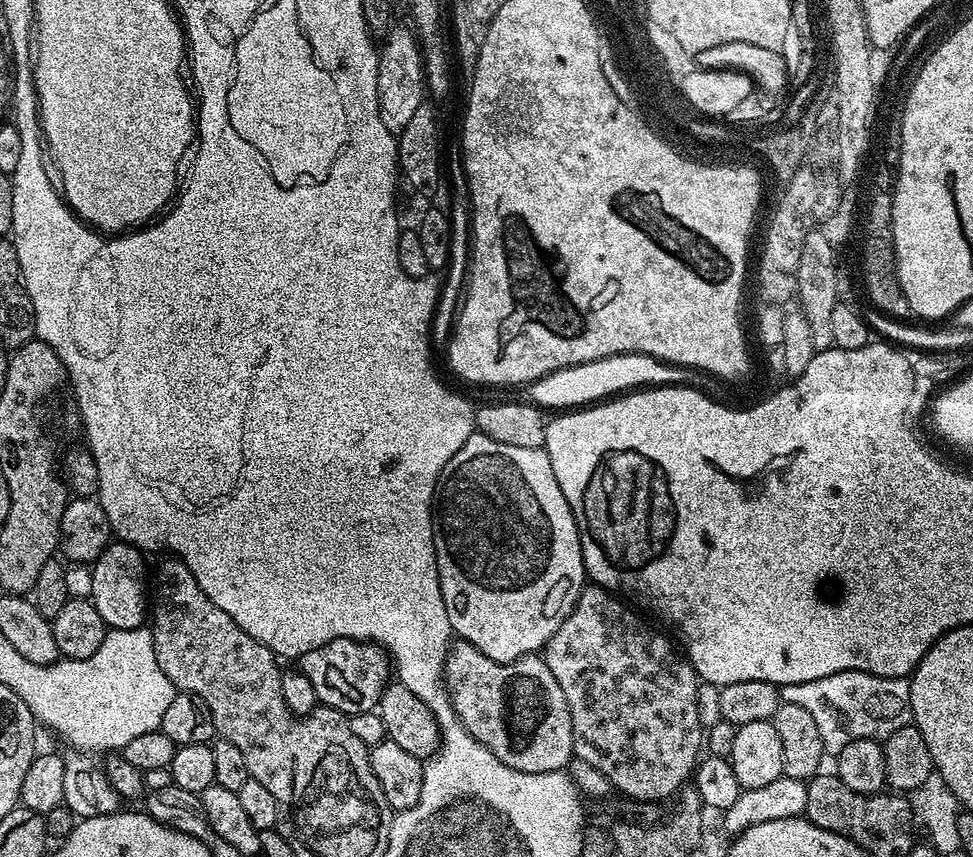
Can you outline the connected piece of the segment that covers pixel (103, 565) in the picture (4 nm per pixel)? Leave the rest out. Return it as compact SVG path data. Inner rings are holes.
M123 542L109 543L104 553L91 565L92 605L102 614L109 629L130 630L141 627L146 620L146 600L144 604L144 560L141 549Z

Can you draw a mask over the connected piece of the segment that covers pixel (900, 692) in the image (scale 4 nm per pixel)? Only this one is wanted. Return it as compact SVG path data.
M839 672L826 678L814 678L814 682L798 682L786 684L779 689L783 703L803 706L818 725L818 734L822 734L825 753L835 754L846 746L846 742L855 740L883 741L894 730L902 730L907 724L913 723L912 707L910 706L910 686L903 676L876 676L872 672Z

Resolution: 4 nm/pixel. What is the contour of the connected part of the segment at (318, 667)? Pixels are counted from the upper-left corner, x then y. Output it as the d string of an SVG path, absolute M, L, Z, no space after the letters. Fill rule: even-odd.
M350 638L326 642L326 646L318 646L299 657L298 664L302 675L310 678L317 701L329 708L337 708L347 717L373 711L390 680L389 657L371 642Z

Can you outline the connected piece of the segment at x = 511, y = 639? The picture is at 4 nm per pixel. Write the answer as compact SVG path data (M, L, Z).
M474 434L470 437L458 450L458 454L454 454L454 458L450 458L450 462L446 462L436 483L432 533L436 547L436 565L442 590L442 602L446 602L446 614L450 618L452 631L459 639L482 650L482 654L486 654L486 658L494 658L494 662L510 662L523 656L539 653L548 643L548 639L558 630L558 626L562 626L562 622L570 614L570 610L574 610L581 590L586 587L580 531L574 514L566 502L566 494L562 494L562 486L558 486L558 478L554 478L550 458L543 447L522 449L520 446L496 442L489 436Z

